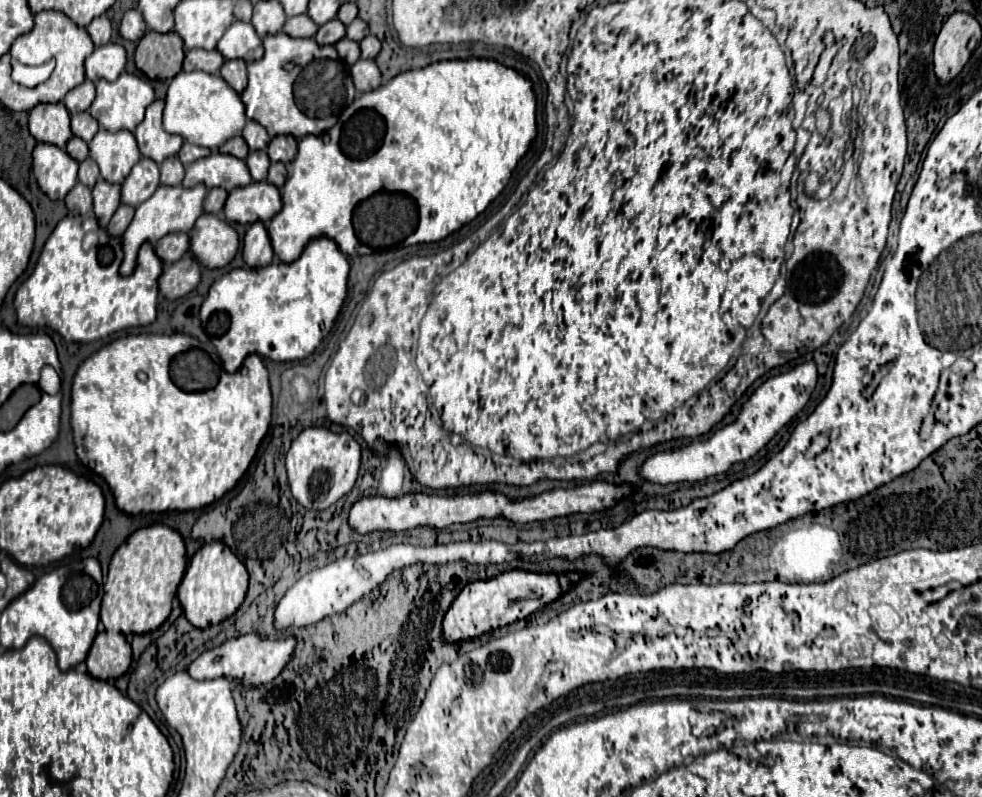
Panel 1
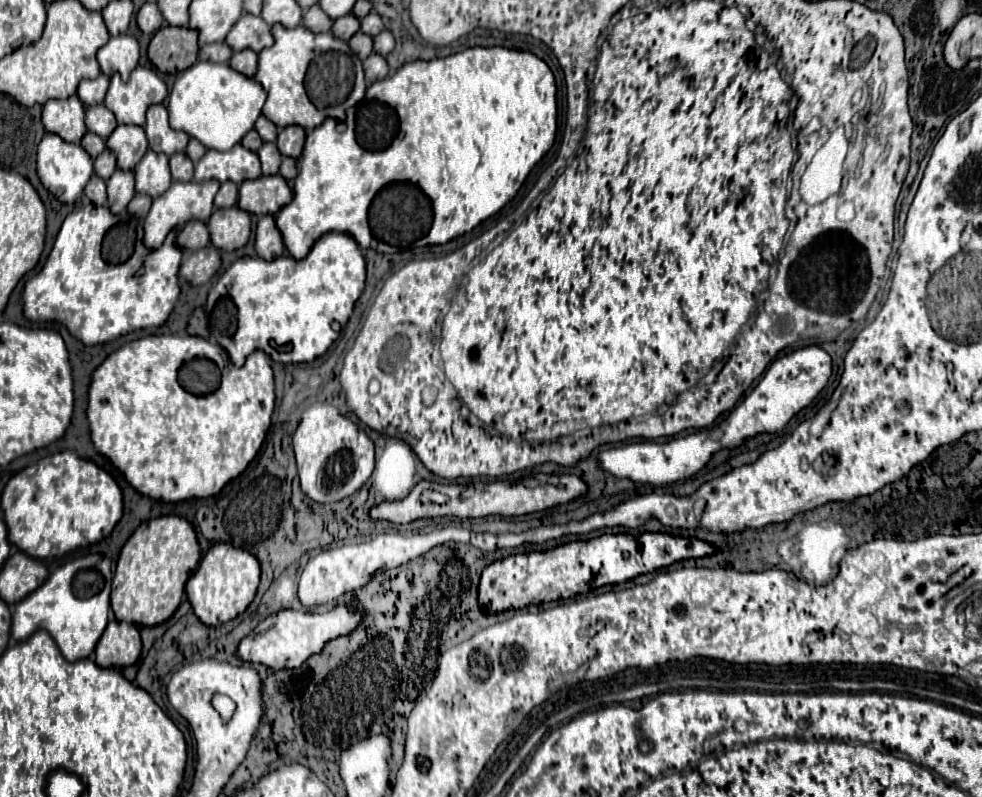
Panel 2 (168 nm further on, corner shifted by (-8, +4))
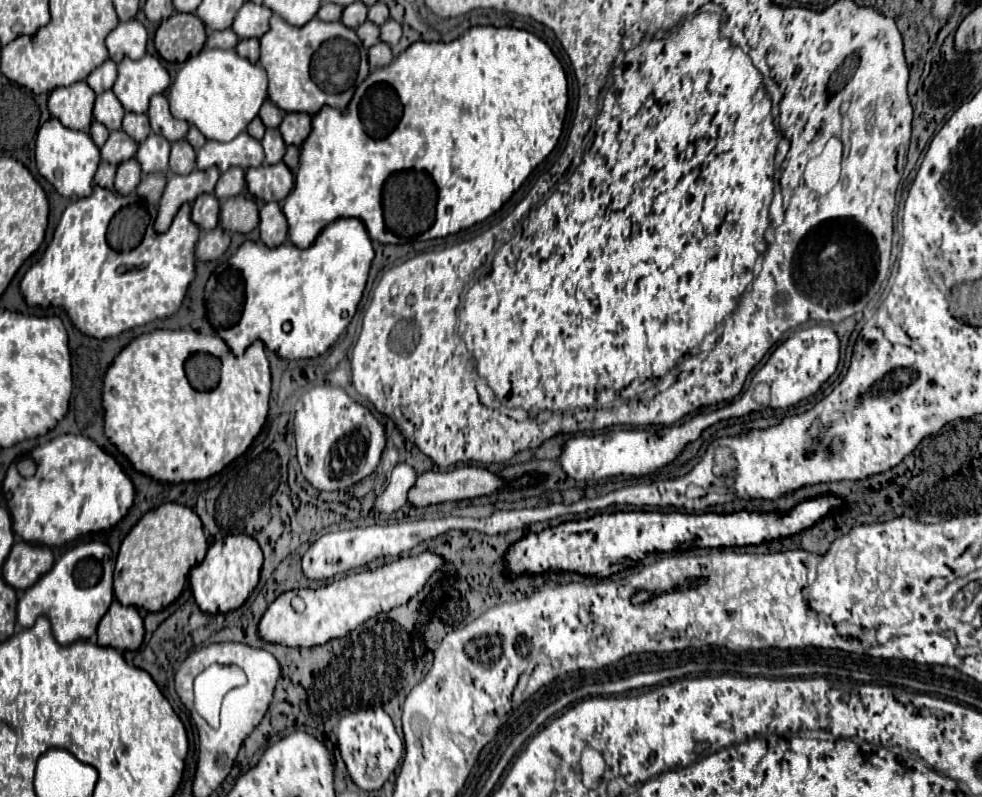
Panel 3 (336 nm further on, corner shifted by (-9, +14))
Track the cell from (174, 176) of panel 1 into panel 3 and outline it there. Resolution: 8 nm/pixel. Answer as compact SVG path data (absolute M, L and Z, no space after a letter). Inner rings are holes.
M177 140L171 144L169 170L173 174L189 174L195 170L195 150L187 140Z

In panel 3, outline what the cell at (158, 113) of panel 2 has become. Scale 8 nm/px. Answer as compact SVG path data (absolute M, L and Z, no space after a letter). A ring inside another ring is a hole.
M163 94L151 98L147 116L151 120L153 132L165 136L169 142L177 142L177 140L183 140L187 136L189 124L185 120L177 120L177 118L171 116L169 102L167 102L167 98Z

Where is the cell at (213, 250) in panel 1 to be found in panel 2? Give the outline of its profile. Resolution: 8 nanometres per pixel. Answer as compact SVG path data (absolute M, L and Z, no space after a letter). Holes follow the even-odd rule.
M238 206L214 210L208 220L210 244L218 250L238 250L250 238L250 216Z

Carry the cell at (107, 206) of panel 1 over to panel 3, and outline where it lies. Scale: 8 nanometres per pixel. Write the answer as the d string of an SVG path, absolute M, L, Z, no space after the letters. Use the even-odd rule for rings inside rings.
M135 158L119 164L117 176L115 176L115 190L119 194L133 192L139 182L141 182L141 166L139 166L139 162Z

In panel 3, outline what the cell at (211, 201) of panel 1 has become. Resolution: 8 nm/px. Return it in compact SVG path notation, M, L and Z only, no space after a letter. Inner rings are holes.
M229 168L225 174L221 174L217 186L215 186L215 196L219 200L237 196L245 190L245 170L243 168Z

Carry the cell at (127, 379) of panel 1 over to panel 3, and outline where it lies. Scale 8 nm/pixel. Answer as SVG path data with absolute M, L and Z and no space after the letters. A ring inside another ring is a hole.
M155 330L135 338L127 348L123 348L105 374L105 434L143 474L169 484L205 480L241 456L260 434L268 416L270 394L270 363L266 348L259 340L237 358L216 333L205 335L195 330ZM195 352L209 352L223 364L219 384L211 392L197 392L185 378L185 360Z

